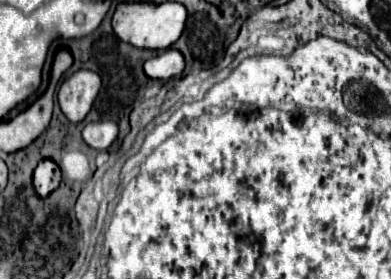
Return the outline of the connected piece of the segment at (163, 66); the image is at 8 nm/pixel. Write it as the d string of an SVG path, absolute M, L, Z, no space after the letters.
M166 49L144 63L144 71L152 79L172 79L184 71L184 57L178 49Z

